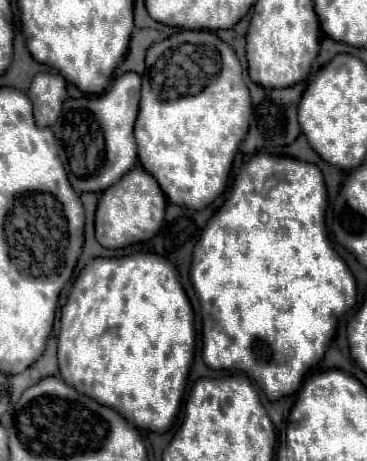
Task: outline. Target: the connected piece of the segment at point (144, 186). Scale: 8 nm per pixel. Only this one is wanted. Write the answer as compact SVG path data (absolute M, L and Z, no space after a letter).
M142 167L128 171L118 183L102 191L96 209L96 241L102 247L118 249L130 243L142 243L152 239L164 222L166 197L156 179Z

